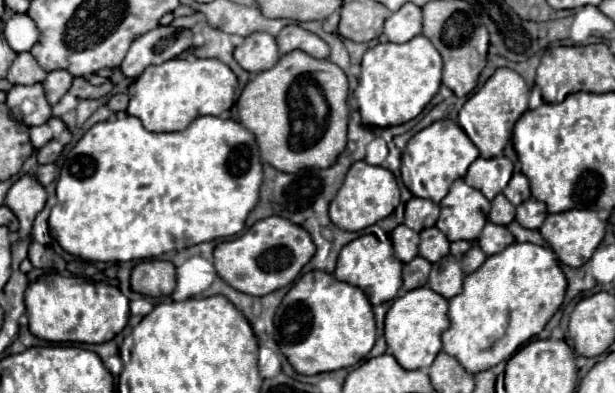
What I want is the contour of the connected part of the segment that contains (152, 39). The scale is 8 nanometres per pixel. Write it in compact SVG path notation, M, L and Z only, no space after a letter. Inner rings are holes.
M158 26L134 40L120 70L126 78L138 78L148 66L172 60L188 48L190 48L190 30Z

